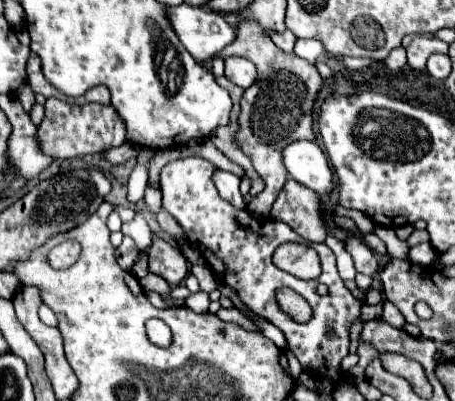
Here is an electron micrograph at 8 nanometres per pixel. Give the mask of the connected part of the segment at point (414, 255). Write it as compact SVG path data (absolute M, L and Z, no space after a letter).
M421 243L421 245L415 245L409 249L409 261L413 263L419 263L419 265L431 265L431 261L435 259L435 251L429 243Z

